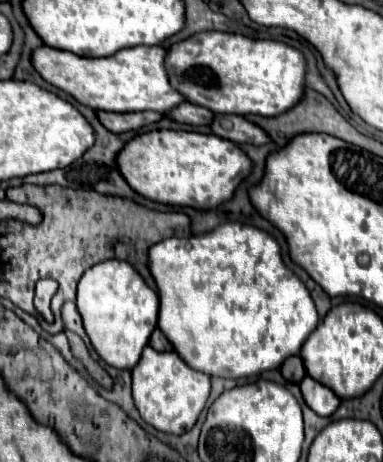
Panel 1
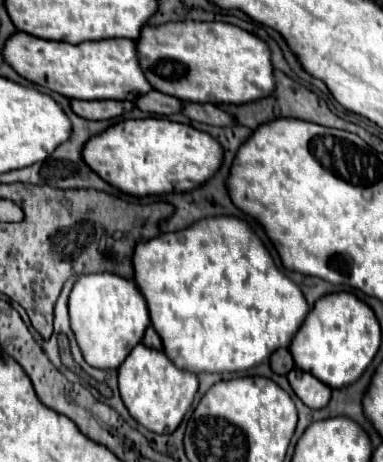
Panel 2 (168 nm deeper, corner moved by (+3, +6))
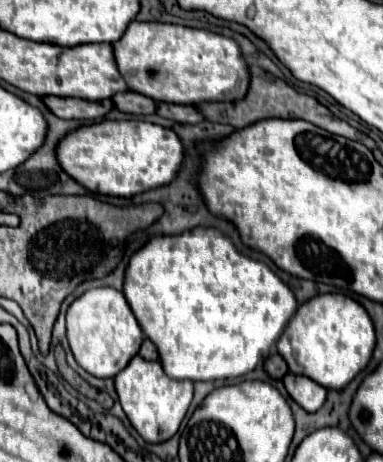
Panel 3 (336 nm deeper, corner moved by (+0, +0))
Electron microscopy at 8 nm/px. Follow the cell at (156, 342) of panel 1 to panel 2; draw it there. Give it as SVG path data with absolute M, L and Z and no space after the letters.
M149 326L149 328L147 328L147 332L145 332L145 336L143 336L143 344L147 344L149 348L155 348L155 350L163 350L161 338L159 338L159 334L155 332L155 328L153 328L153 326Z

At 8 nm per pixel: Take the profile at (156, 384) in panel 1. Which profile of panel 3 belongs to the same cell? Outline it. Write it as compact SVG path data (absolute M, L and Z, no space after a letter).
M134 356L132 362L114 378L114 386L126 418L146 442L166 442L172 438L192 402L190 380L172 380L164 374L160 362L148 362L140 356Z

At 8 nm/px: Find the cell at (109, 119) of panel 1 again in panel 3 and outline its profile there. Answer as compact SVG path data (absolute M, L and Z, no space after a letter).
M42 98L42 102L64 120L102 120L108 112L100 102L84 102L82 98Z

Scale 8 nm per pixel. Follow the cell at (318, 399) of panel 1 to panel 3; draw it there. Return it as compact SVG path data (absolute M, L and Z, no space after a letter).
M288 372L284 376L284 386L290 398L298 402L306 412L316 412L326 400L326 388L304 376L296 376Z

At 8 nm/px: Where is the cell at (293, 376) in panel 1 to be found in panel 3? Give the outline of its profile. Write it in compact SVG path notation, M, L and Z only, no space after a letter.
M270 354L270 358L268 360L264 360L264 370L268 372L268 376L270 378L284 378L284 374L288 372L288 366L286 366L286 362L284 362L284 358L280 356L280 354Z

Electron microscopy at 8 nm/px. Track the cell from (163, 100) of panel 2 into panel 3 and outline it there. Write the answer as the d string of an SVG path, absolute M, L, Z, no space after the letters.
M138 92L116 94L116 98L112 102L114 102L114 108L118 108L120 112L126 112L126 114L154 114L156 112L156 102Z

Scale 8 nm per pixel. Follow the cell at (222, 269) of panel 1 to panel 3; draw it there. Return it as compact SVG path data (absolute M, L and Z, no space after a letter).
M194 228L194 232L184 232L184 234L178 234L178 236L156 236L156 238L148 240L146 246L142 246L140 250L136 250L132 254L132 276L130 276L130 262L128 262L126 278L124 278L124 290L122 292L128 298L128 304L132 306L132 312L136 316L136 320L140 322L144 334L156 344L158 354L160 354L160 364L164 366L164 372L170 378L192 380L192 382L196 382L196 380L236 378L236 376L242 376L246 372L254 370L260 362L264 362L264 358L268 358L268 354L272 352L272 346L276 344L276 340L280 338L280 334L286 328L288 320L294 316L294 312L298 308L298 302L296 302L292 290L266 264L242 256L234 248L234 244L224 234L220 234L214 228L204 228L204 230L202 228Z

